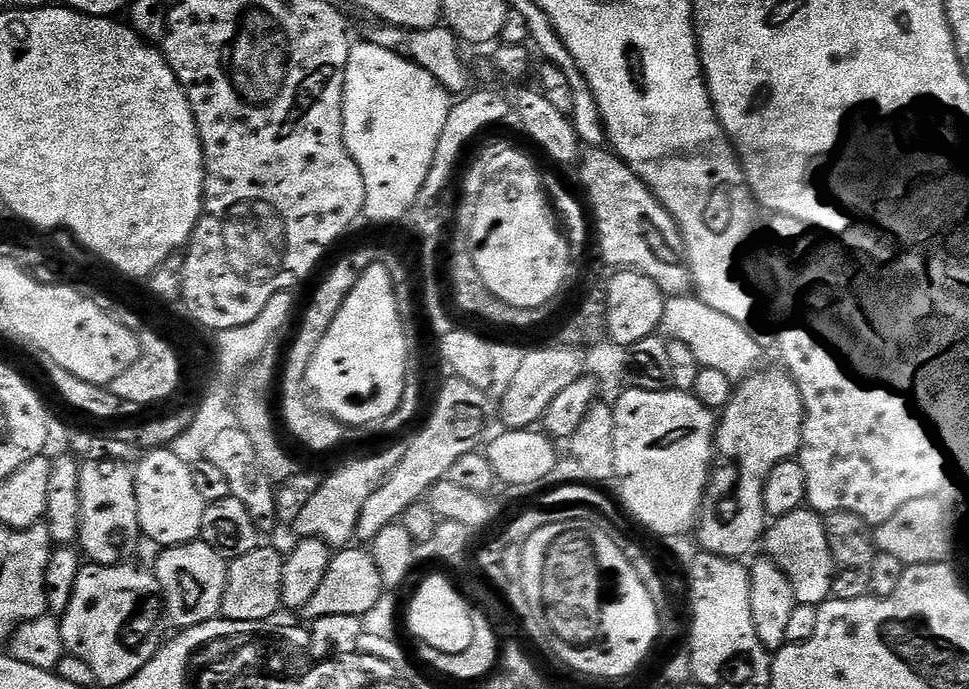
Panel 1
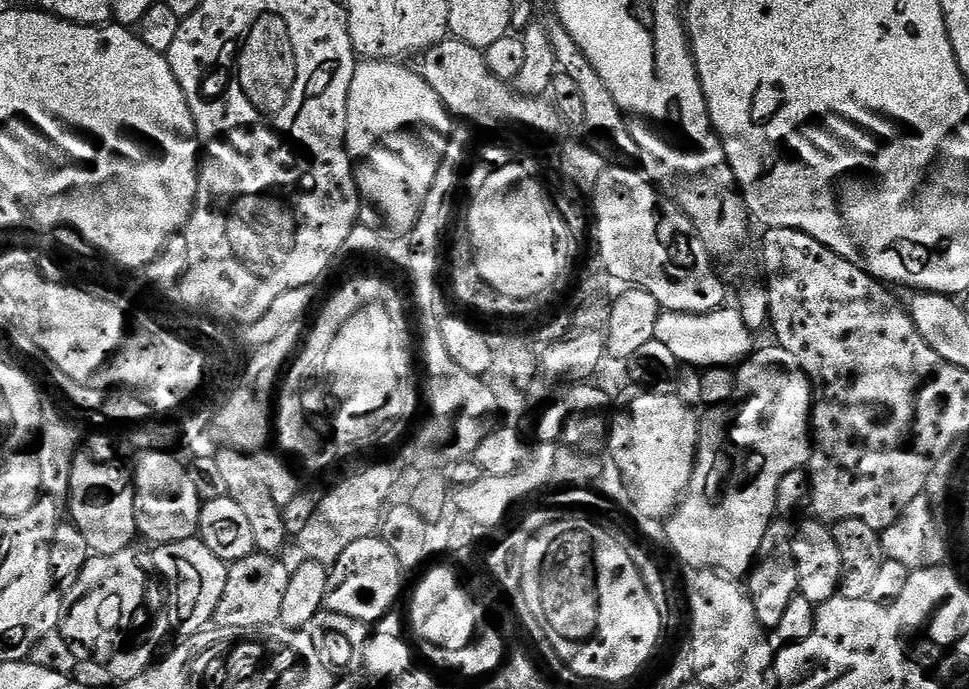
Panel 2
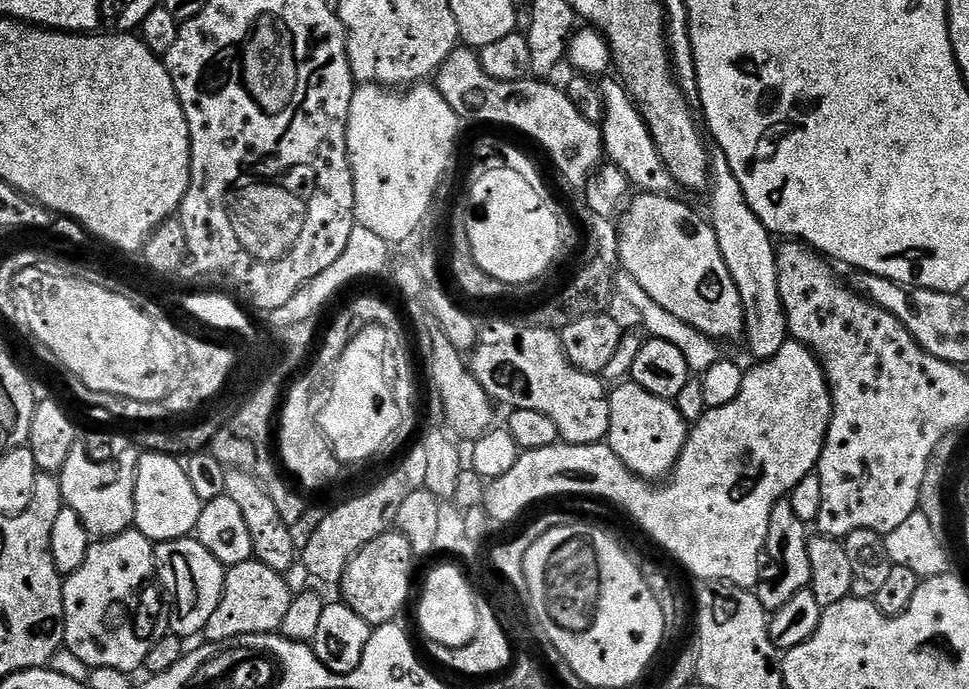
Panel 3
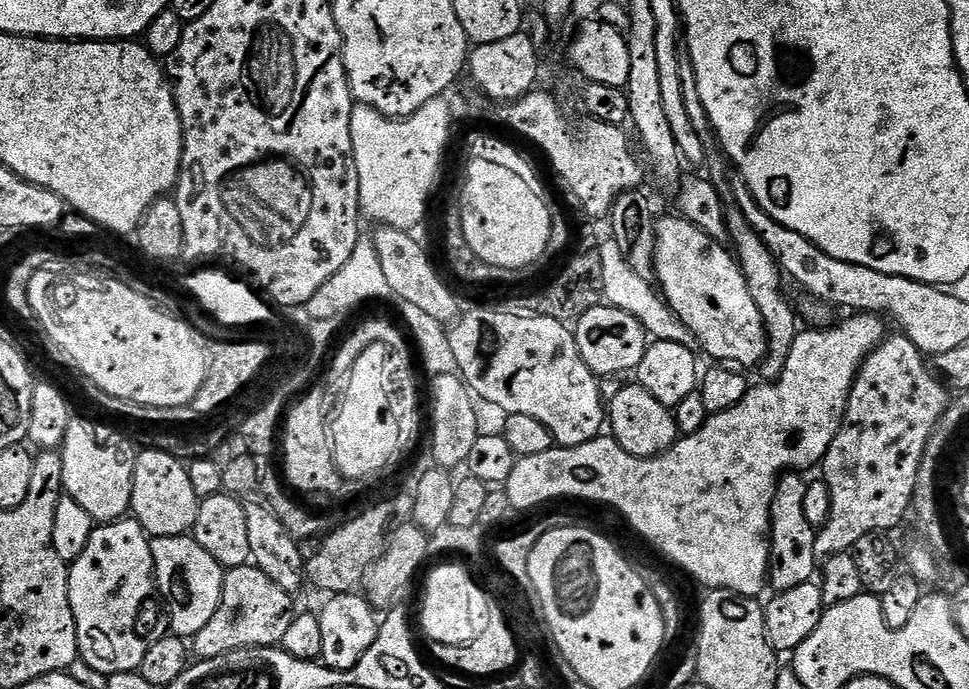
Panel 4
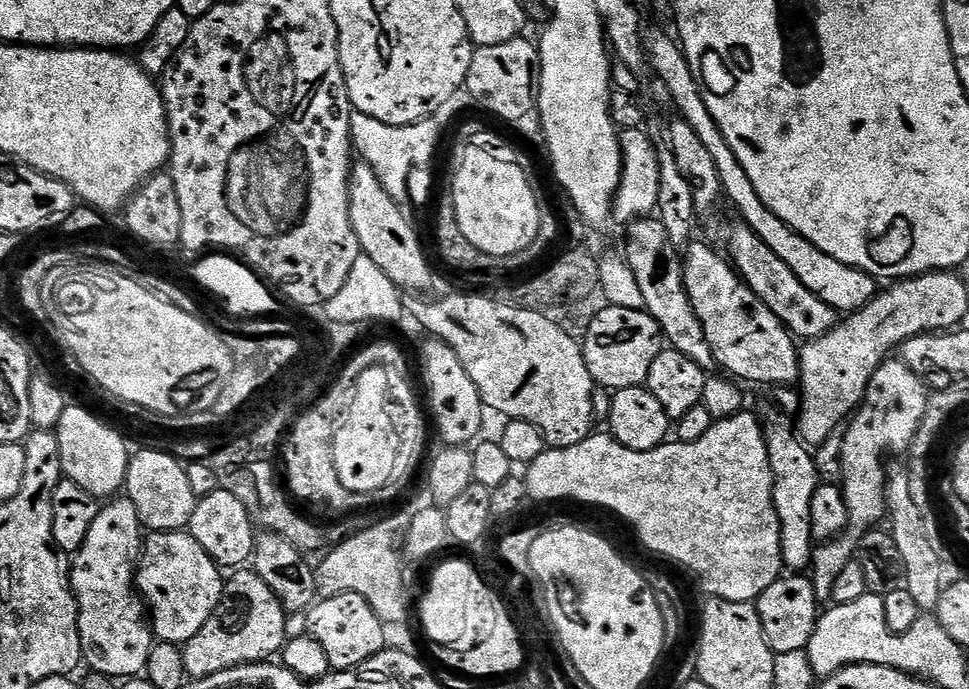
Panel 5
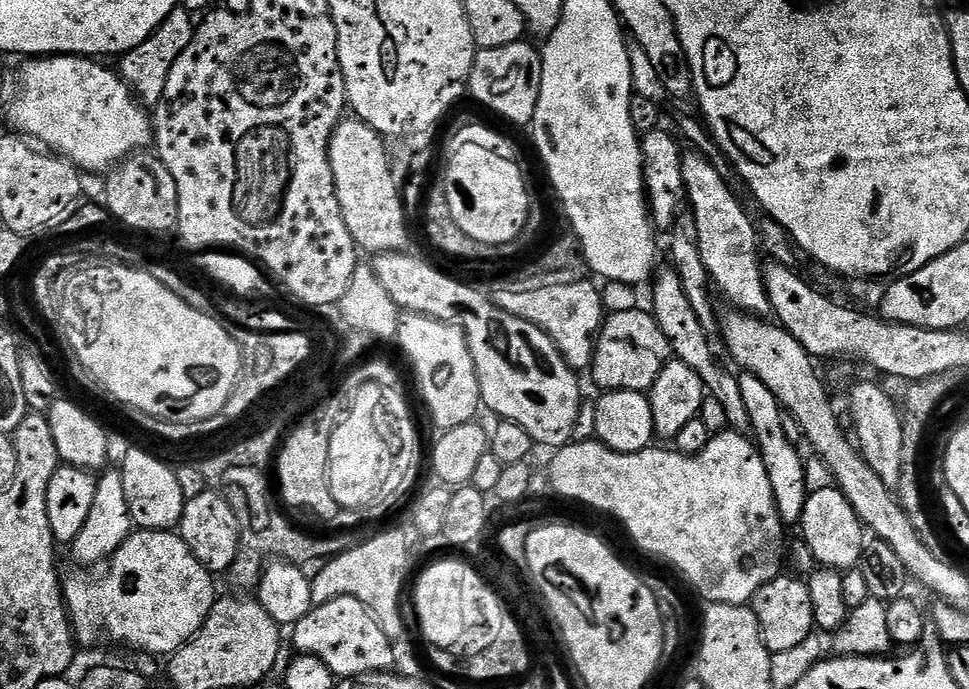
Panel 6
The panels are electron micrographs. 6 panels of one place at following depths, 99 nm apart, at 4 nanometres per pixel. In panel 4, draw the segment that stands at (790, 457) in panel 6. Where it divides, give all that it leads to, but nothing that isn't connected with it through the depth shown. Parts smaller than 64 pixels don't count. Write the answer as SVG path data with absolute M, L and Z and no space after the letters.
M796 470L785 472L776 484L770 506L772 531L768 554L768 584L773 593L794 590L794 586L807 584L818 572L818 559L815 554L817 529L813 528L810 522L806 522L806 510L804 509L809 481L803 480L800 476L803 475Z

